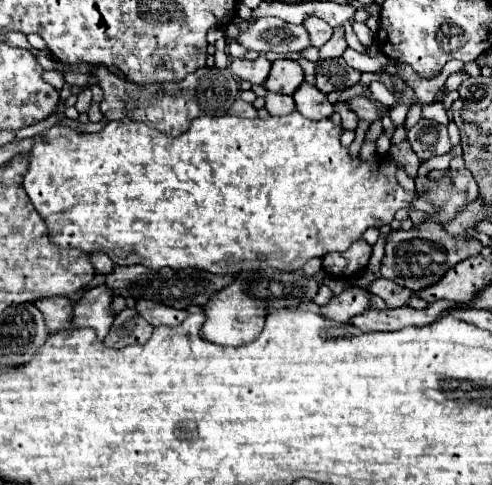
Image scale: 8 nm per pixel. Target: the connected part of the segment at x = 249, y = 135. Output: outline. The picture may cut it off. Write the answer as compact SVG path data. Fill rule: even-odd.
M293 111L285 117L269 117L269 119L241 119L233 115L221 115L221 117L197 117L193 119L191 127L181 133L179 137L171 137L165 133L159 133L143 121L133 119L119 119L109 121L101 133L77 133L71 127L65 125L53 125L51 129L43 131L41 135L33 137L33 147L29 151L29 163L27 171L23 175L23 189L29 195L31 203L35 205L41 219L45 219L49 229L49 239L63 247L77 247L85 253L105 251L117 265L129 265L129 263L141 263L145 267L151 267L153 271L161 267L171 269L185 269L185 267L197 267L205 269L209 273L225 275L225 273L239 273L239 271L251 271L251 269L281 269L281 271L297 271L305 265L307 259L313 257L325 257L331 251L345 251L357 237L363 235L367 227L381 227L389 225L395 217L397 209L411 207L411 199L415 197L413 191L403 191L403 187L395 179L397 165L391 157L379 155L371 161L359 161L351 159L347 149L339 143L341 127L337 127L331 119L311 121L303 117L299 111Z

